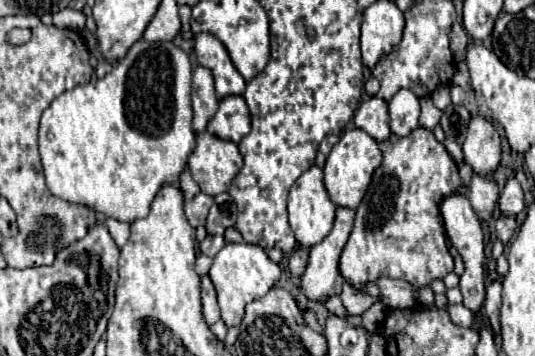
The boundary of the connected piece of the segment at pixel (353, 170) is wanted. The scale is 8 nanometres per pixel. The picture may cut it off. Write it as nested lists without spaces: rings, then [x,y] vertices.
[[[360,128],[346,130],[340,136],[338,144],[334,144],[334,148],[330,150],[324,166],[324,186],[332,202],[338,206],[356,208],[364,198],[364,192],[368,190],[368,184],[372,180],[372,174],[380,166],[380,162],[382,162],[382,152],[378,148],[378,142],[370,134],[366,134]]]

